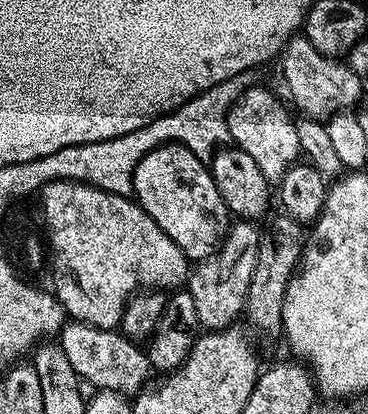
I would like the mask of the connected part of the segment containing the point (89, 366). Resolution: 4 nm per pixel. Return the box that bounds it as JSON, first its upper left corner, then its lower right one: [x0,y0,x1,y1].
[58,320,152,396]

